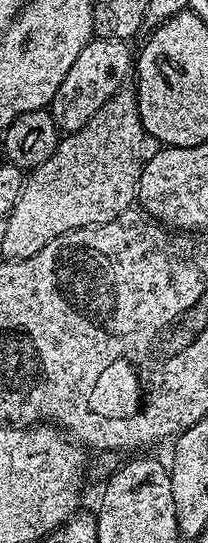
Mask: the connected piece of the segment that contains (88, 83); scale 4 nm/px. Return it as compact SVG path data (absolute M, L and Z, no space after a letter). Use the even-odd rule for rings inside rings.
M97 36L87 46L83 46L79 58L75 58L71 70L67 70L67 78L63 78L63 86L59 86L51 105L53 120L62 133L78 132L83 126L87 126L87 122L91 122L91 118L99 114L102 106L118 90L126 87L128 80L125 79L128 76L130 79L131 69L135 64L134 53L129 53L129 47L124 40L102 36Z

